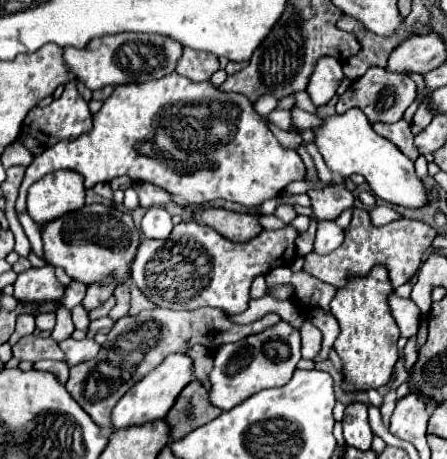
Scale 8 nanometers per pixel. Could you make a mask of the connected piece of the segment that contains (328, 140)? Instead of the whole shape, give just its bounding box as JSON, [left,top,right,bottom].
[312,107,426,207]

